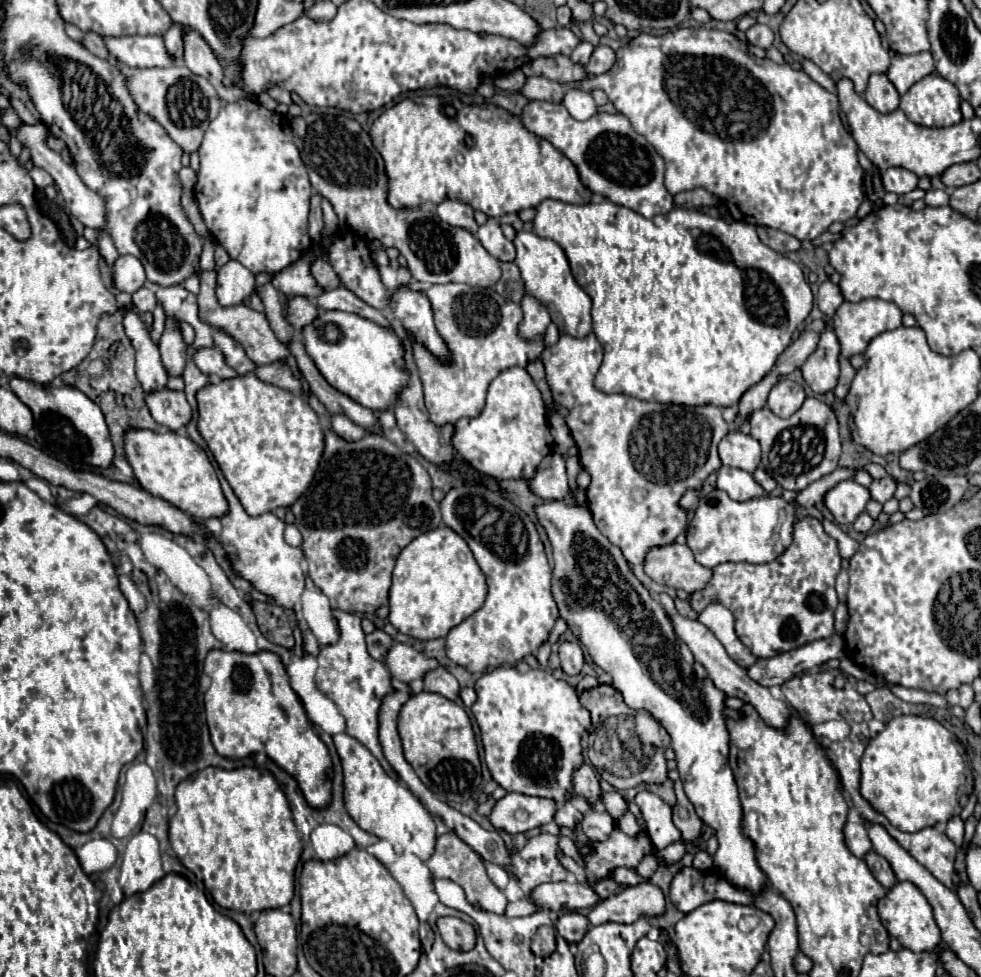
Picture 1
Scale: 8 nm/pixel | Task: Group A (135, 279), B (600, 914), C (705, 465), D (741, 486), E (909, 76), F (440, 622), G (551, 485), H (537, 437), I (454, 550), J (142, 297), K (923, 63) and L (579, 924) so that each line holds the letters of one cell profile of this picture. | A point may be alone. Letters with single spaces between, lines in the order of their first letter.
A
B
C
D
E K
F I
G
H
J
L

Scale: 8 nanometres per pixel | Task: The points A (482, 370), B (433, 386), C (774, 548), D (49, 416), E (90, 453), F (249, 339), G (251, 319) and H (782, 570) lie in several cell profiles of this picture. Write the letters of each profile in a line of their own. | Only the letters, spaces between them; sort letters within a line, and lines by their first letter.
A B
C
D E
F G
H

